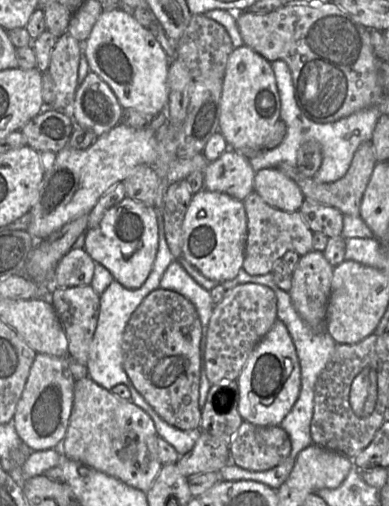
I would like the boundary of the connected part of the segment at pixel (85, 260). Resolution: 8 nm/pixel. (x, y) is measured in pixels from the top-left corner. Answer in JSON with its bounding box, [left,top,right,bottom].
[53,248,95,288]

